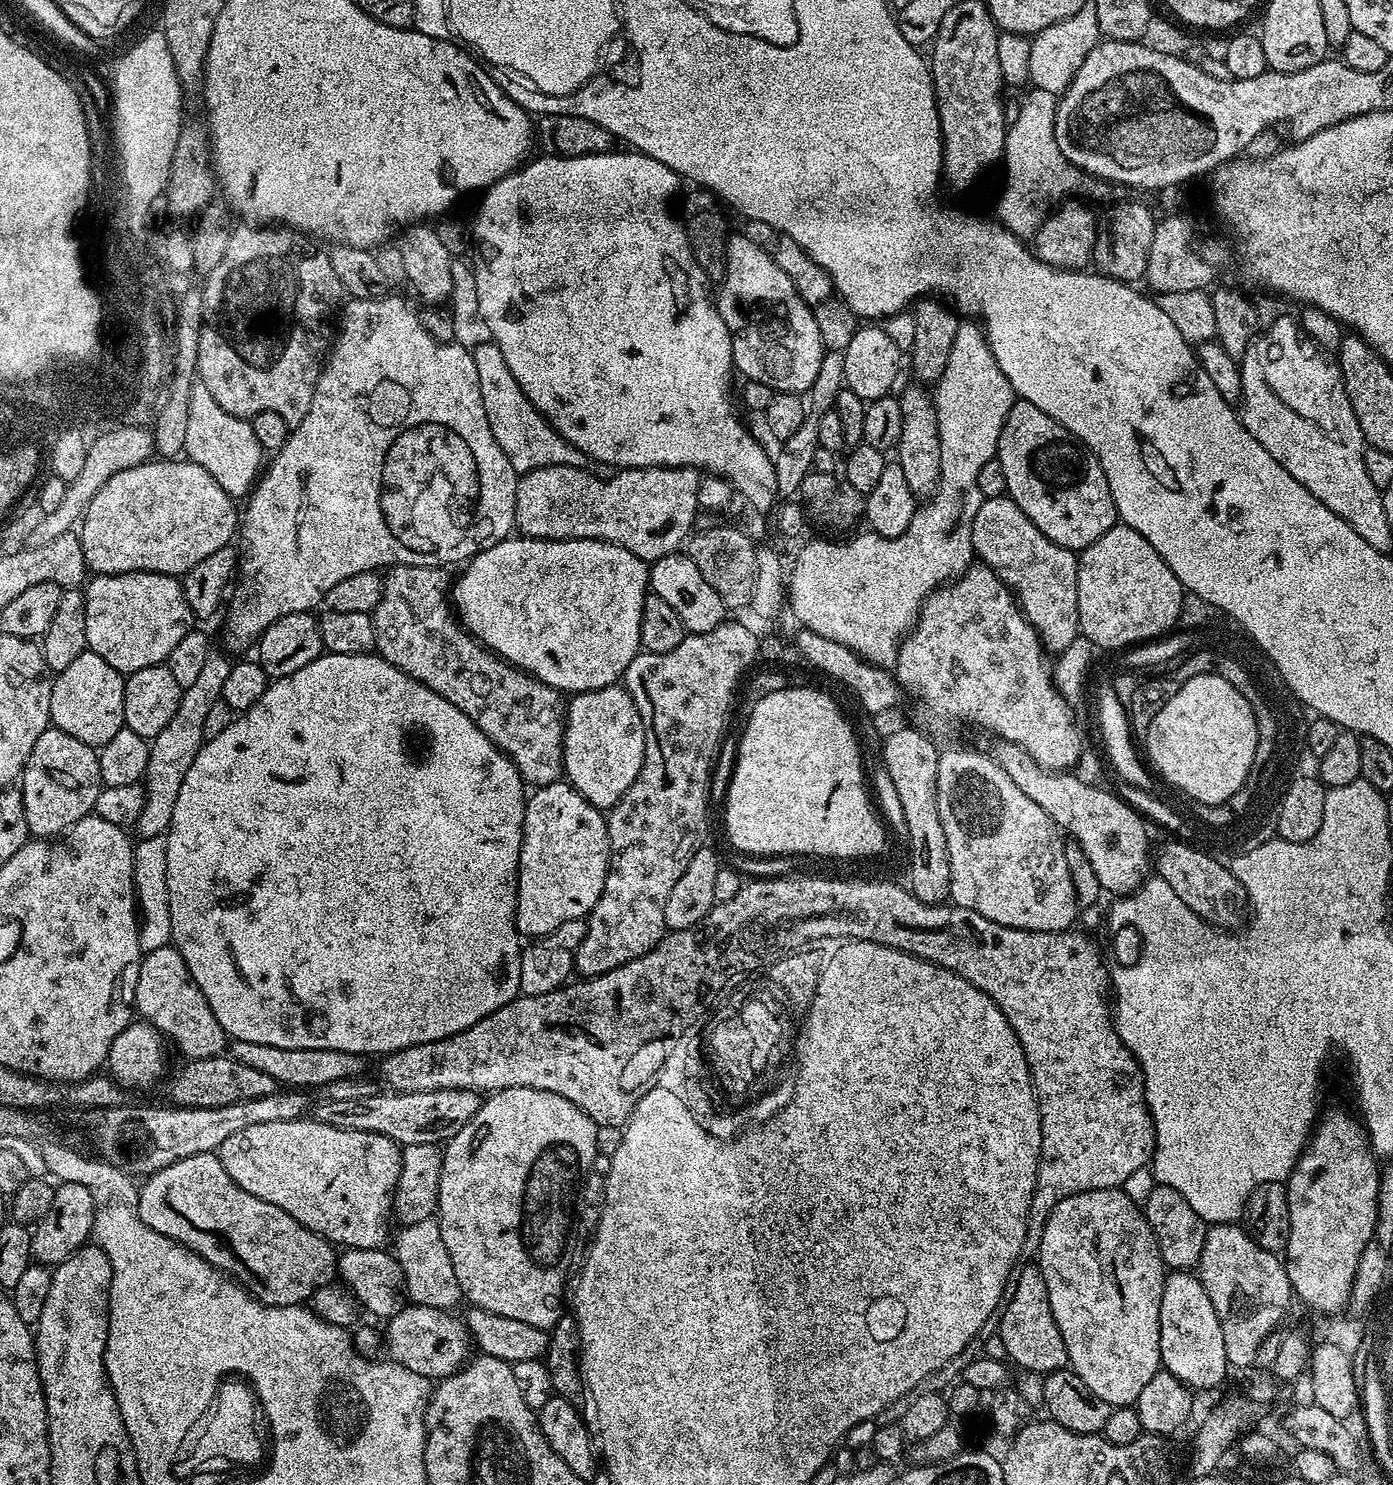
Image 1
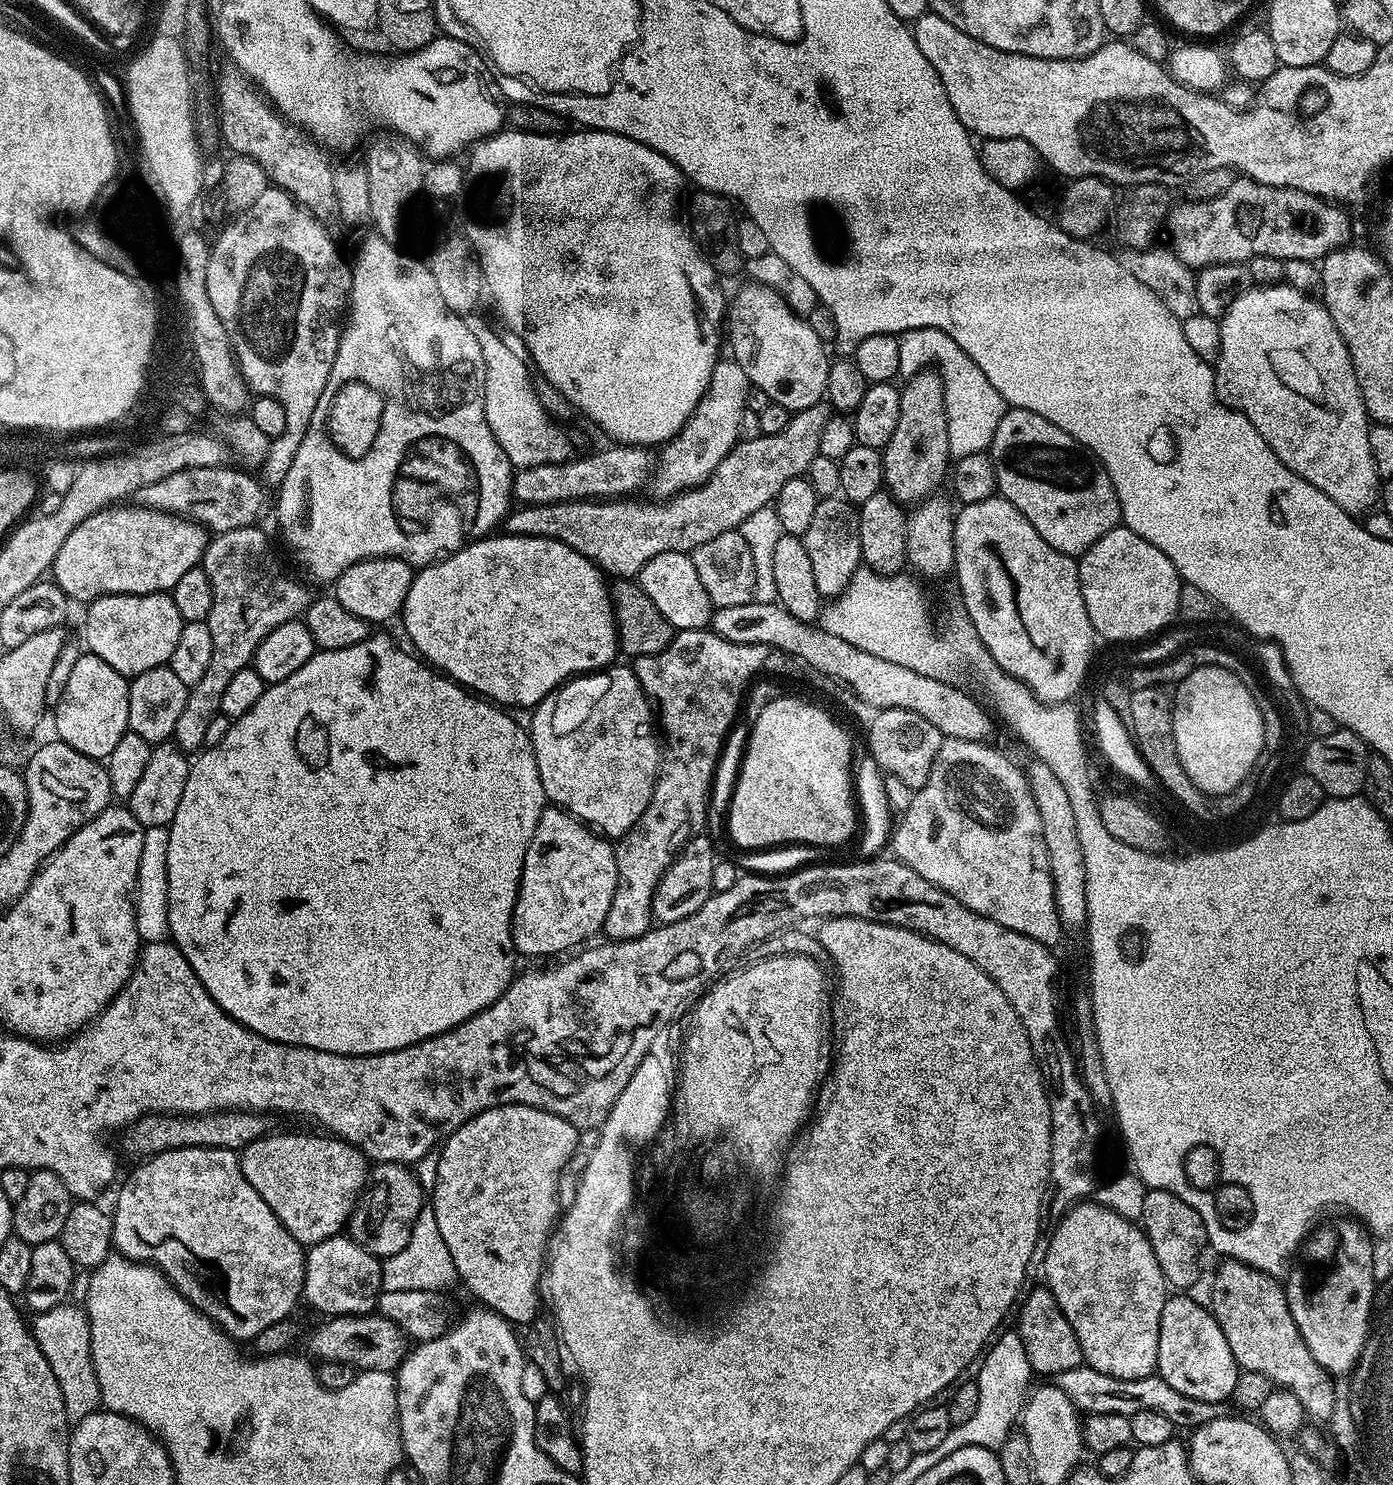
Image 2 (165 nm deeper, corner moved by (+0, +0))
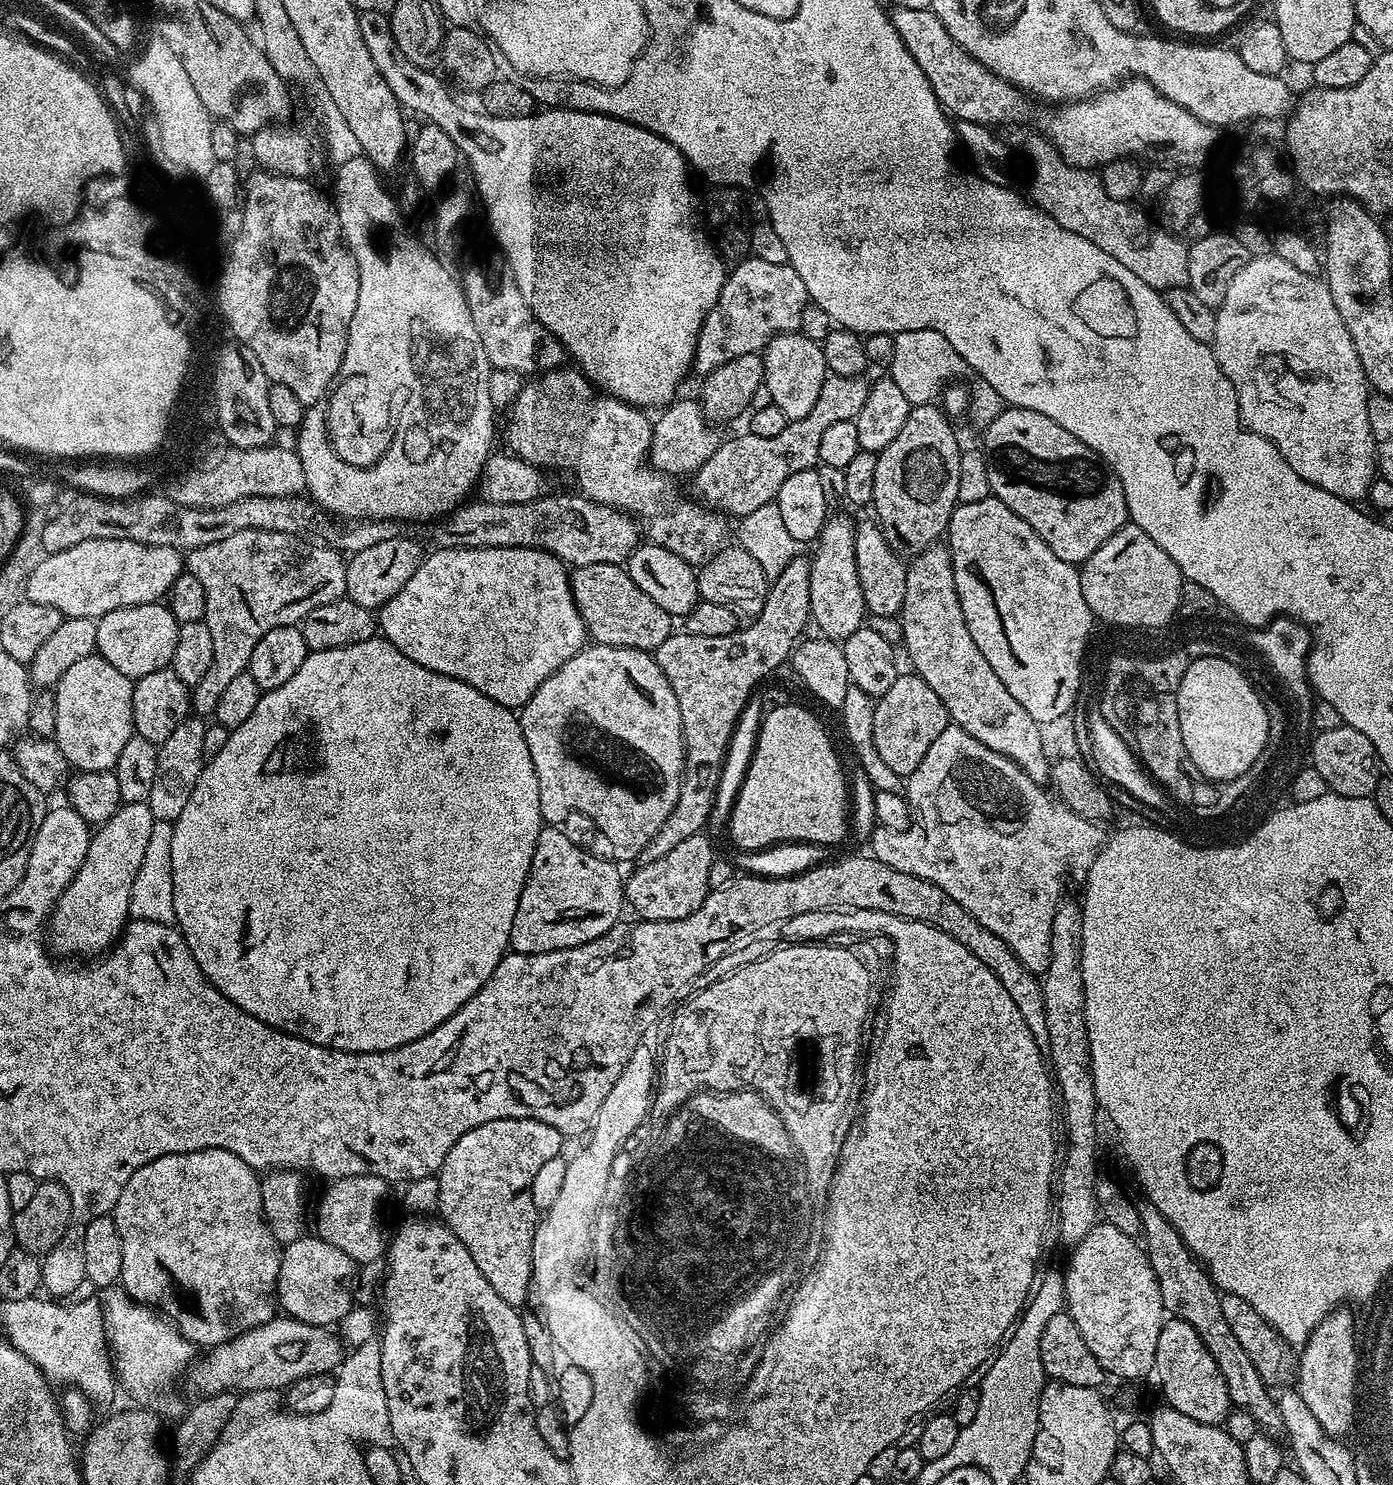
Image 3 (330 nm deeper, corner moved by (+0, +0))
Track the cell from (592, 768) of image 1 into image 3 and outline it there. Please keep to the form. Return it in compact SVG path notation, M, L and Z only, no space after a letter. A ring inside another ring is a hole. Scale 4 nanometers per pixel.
M593 643L591 646L586 646L578 654L574 654L574 658L570 658L557 672L550 674L546 682L538 686L535 694L524 703L523 708L519 709L518 715L522 734L526 738L526 746L530 746L530 758L534 758L534 770L538 774L540 815L543 823L548 826L560 826L571 812L581 812L582 815L589 816L600 827L601 834L612 843L611 855L617 861L632 859L635 861L640 851L650 842L650 838L658 834L662 822L666 822L666 818L672 812L680 796L680 780L684 776L682 714L678 710L678 698L674 698L674 690L670 690L670 682L666 682L666 674L662 674L655 655L642 650L605 644Z

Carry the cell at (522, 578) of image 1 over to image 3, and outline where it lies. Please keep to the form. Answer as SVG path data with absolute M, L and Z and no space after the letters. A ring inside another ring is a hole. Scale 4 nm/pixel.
M436 548L429 551L418 570L414 570L414 578L410 578L410 582L406 582L406 586L402 586L402 590L398 590L398 594L394 594L394 598L390 598L390 602L379 609L378 628L383 639L398 646L406 658L414 658L418 666L426 666L426 670L458 678L458 682L474 686L474 690L486 694L486 698L513 710L523 708L524 703L538 690L538 686L546 682L546 678L550 678L550 674L557 672L570 658L574 658L574 654L581 652L589 639L588 628L582 622L582 614L578 614L578 606L574 602L569 569L554 554L537 548Z

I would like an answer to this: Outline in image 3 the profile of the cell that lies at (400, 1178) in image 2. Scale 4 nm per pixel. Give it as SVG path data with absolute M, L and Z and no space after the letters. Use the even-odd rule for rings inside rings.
M362 1174L333 1180L327 1187L320 1205L314 1208L315 1235L330 1242L330 1246L338 1246L342 1254L350 1254L350 1258L360 1266L383 1257L390 1243L386 1232L384 1236L384 1203L388 1200L389 1181Z

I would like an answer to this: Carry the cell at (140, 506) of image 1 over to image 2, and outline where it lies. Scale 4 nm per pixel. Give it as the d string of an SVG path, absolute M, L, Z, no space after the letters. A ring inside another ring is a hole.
M113 506L86 518L62 542L58 558L52 563L50 572L54 583L67 594L69 601L91 602L99 596L141 596L151 592L171 593L172 587L186 574L186 570L197 567L203 561L210 533L202 524L189 520L187 516L176 516L173 512L160 512L157 508L135 506Z

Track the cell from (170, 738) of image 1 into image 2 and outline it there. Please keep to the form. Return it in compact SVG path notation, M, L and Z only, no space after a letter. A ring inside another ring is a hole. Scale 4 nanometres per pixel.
M260 526L215 533L209 539L204 551L202 567L210 578L210 586L214 590L214 606L210 606L210 614L207 618L210 639L214 641L214 655L210 657L210 666L206 669L206 674L202 674L202 679L188 690L186 706L178 718L174 743L177 748L188 754L199 753L204 748L206 729L210 727L212 719L220 715L222 693L226 691L229 682L234 679L234 674L238 674L238 670L249 667L253 663L262 638L266 638L270 630L282 626L282 622L290 622L303 617L304 610L310 603L307 590L302 585L295 584L280 569L280 564L276 561L276 556L272 553L272 548L268 545L268 540L264 537Z

